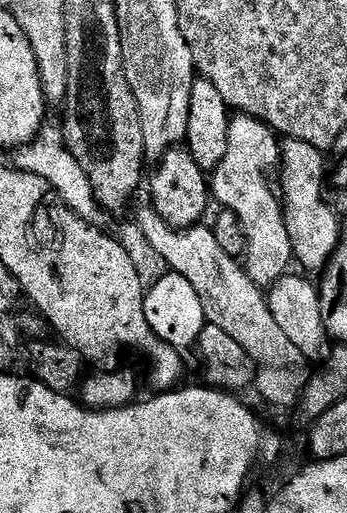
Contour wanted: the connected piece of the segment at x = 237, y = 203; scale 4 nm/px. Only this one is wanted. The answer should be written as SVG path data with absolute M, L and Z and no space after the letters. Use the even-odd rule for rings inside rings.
M237 114L230 119L229 133L227 134L227 152L223 154L223 160L217 168L211 172L211 196L222 209L229 209L238 216L241 223L243 237L243 267L249 273L249 277L262 286L272 286L279 277L290 271L289 263L294 263L291 238L287 234L287 222L285 221L285 209L281 203L278 189L269 181L268 172L278 167L281 159L282 145L279 143L278 133L263 120L255 116Z

